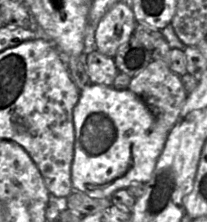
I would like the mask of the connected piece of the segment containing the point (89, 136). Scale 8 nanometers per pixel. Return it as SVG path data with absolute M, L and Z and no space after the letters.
M90 84L80 91L74 111L75 145L71 169L73 191L91 197L110 198L119 189L142 182L147 183L164 148L170 130L160 124L146 104L128 88L114 89L112 86Z

